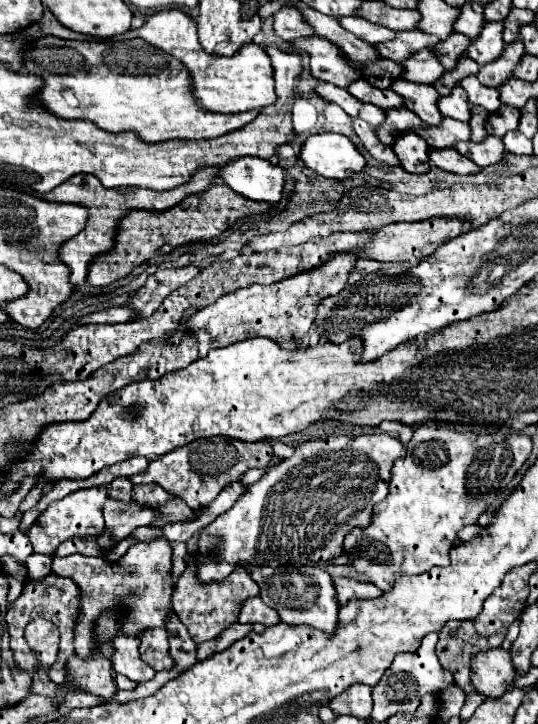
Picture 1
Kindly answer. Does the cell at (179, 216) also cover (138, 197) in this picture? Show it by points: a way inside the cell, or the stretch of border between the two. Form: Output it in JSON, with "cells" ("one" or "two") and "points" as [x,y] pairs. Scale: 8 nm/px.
{"cells":"two","points":[[128,214],[133,210],[148,210],[154,213],[164,212],[178,206],[187,198]]}

